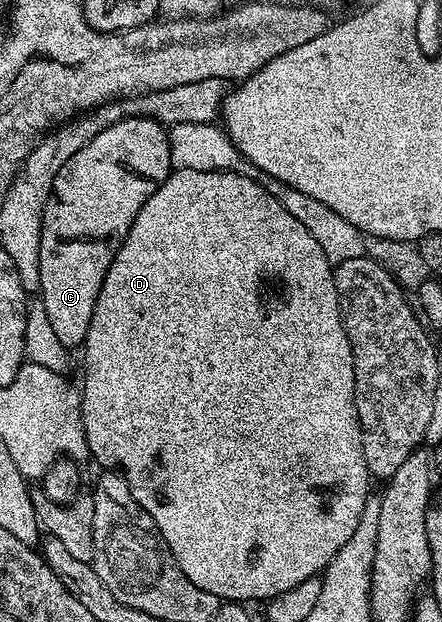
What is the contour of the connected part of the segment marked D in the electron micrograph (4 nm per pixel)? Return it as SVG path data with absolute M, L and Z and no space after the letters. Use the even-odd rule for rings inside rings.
M178 169L169 175L161 185L146 199L142 211L134 219L122 247L114 255L114 263L110 263L110 271L106 271L106 279L102 283L102 291L98 291L98 303L94 303L94 315L90 319L88 334L82 346L84 352L84 385L83 396L80 398L80 418L84 424L84 438L88 441L88 452L94 458L97 457L108 469L119 471L124 480L128 482L128 491L134 500L145 509L154 519L156 530L160 532L160 538L172 552L172 557L178 563L182 575L194 583L194 587L202 587L202 591L210 591L210 595L220 598L224 603L264 603L269 599L282 595L284 591L290 591L306 579L320 575L328 564L338 555L338 551L352 536L358 527L358 521L362 518L363 507L370 496L368 481L370 474L366 467L366 459L362 451L362 431L358 419L358 407L356 406L356 380L354 379L354 355L350 347L350 339L346 335L346 327L340 310L338 291L334 287L334 266L326 259L322 247L318 247L318 239L264 190L259 181L251 181L249 177L242 177L238 173L211 173L210 171L190 171Z

